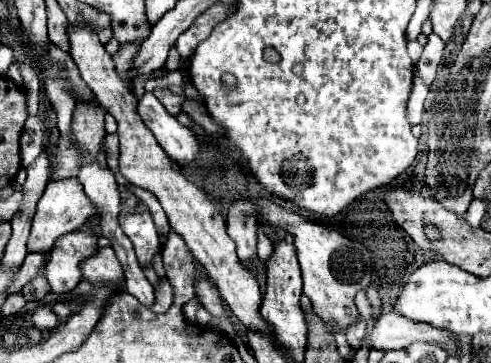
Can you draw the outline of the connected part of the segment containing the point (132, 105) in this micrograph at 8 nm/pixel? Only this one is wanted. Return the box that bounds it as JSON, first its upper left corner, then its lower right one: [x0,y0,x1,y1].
[69,25,275,337]

